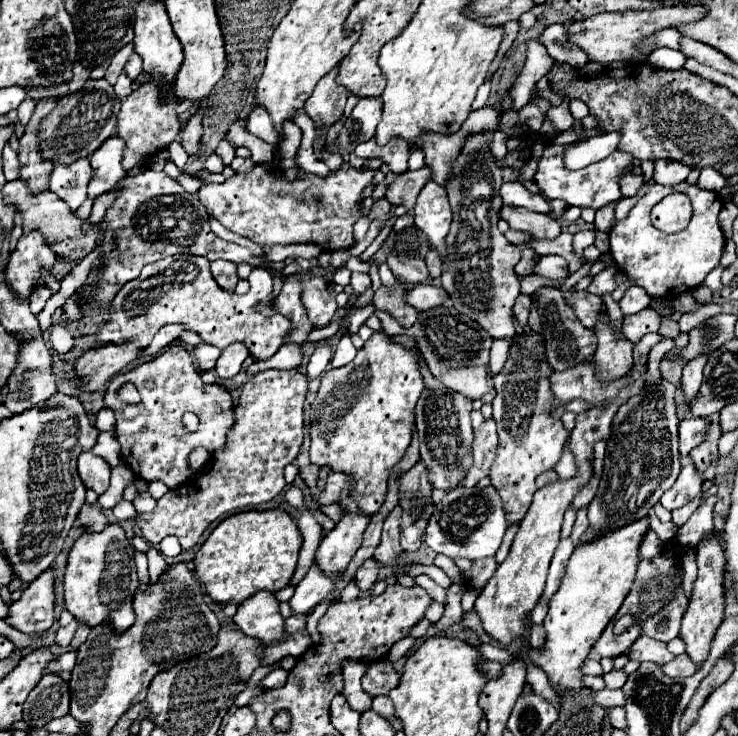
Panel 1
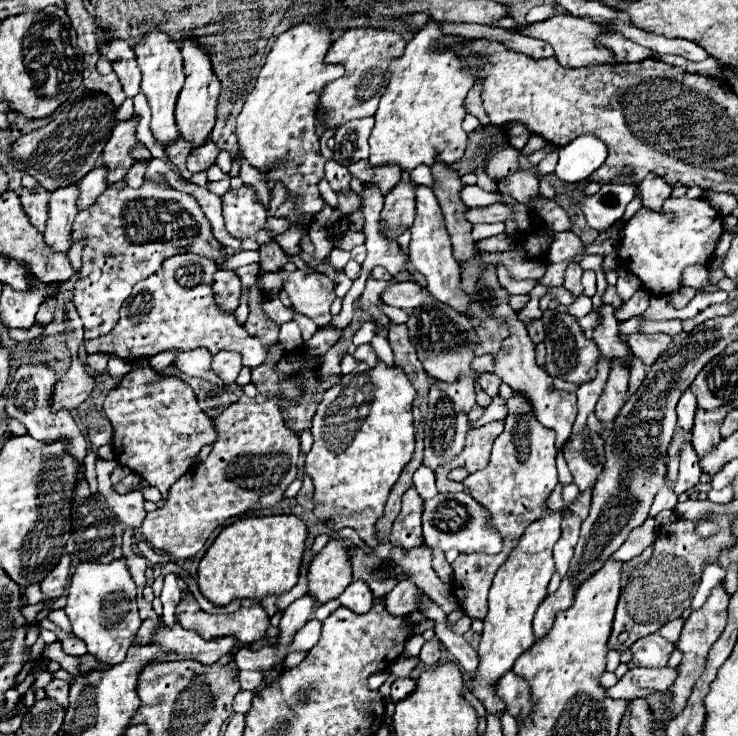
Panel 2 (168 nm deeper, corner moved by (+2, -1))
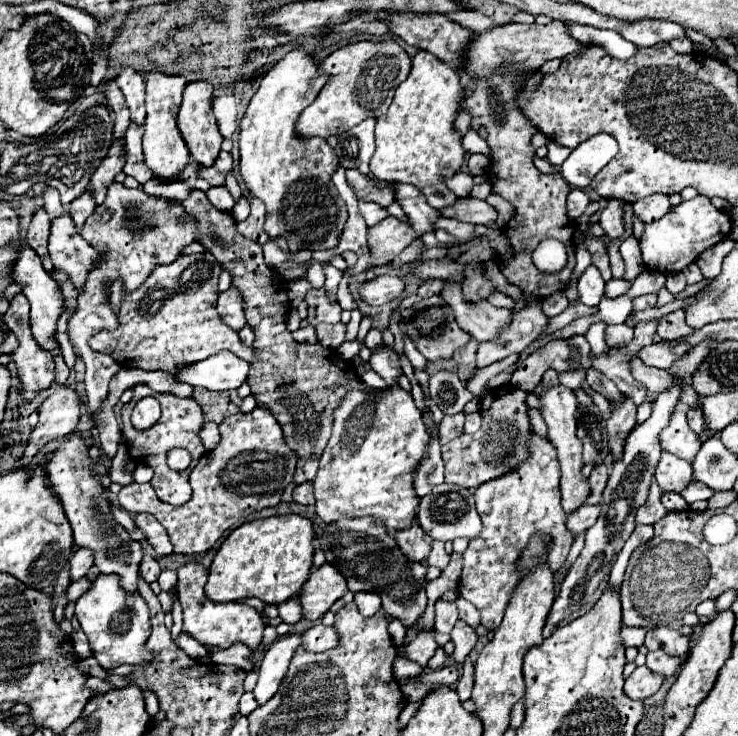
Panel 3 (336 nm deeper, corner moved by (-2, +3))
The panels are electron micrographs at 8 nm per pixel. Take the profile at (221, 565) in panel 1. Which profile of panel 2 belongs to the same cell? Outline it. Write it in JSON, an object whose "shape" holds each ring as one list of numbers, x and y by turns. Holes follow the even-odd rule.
{"shape":[[292,514,236,520,218,534,198,566,198,586,202,596,214,606,226,606,236,598,260,602,264,596,280,596,282,592,288,592,298,582,306,538,306,524]]}

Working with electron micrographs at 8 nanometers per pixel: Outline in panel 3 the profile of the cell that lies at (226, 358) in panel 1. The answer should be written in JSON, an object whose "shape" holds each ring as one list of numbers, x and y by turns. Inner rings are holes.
{"shape":[[218,352,198,364,182,368,176,378,206,390,234,390,248,376,248,362,232,352]]}

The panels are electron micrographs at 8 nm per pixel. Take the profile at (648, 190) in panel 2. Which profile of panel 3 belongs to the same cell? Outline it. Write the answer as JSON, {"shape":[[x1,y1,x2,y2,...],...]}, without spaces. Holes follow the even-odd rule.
{"shape":[[650,194,632,204,634,214,640,216,642,222,652,222,662,218,670,210,670,196,668,194]]}

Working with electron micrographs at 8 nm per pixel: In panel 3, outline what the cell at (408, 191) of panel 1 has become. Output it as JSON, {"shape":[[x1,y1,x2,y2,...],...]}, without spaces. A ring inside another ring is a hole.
{"shape":[[394,216,384,218,368,232,368,246,372,254,372,266,388,264,414,240,414,230,406,220]]}

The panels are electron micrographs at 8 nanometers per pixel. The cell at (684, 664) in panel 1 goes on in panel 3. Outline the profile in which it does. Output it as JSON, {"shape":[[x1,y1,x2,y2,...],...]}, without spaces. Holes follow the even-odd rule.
{"shape":[[640,666,640,668,636,668,636,670,626,678,624,692,626,692,626,696,632,698,632,700,644,700,644,698,656,694,664,680,666,680,666,678,664,678,662,674,652,672,648,666]]}

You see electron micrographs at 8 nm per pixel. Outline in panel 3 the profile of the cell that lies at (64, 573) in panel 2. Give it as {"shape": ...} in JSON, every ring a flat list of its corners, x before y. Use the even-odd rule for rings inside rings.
{"shape":[[84,548,76,550,70,556,70,580,80,580,82,576,86,576,86,572,88,572,90,566,92,566,90,552,86,552]]}

